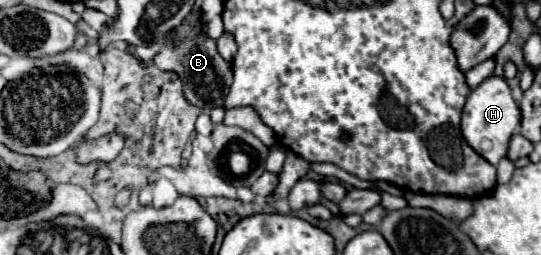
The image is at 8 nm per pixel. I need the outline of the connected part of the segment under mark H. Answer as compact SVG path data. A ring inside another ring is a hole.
M487 77L481 85L477 85L471 93L469 99L463 107L463 121L461 121L461 131L467 143L481 155L485 157L491 165L497 165L501 157L507 155L509 139L517 131L521 123L521 111L517 107L517 101L511 95L509 85L505 83L503 77ZM483 141L489 141L491 147L481 147Z

